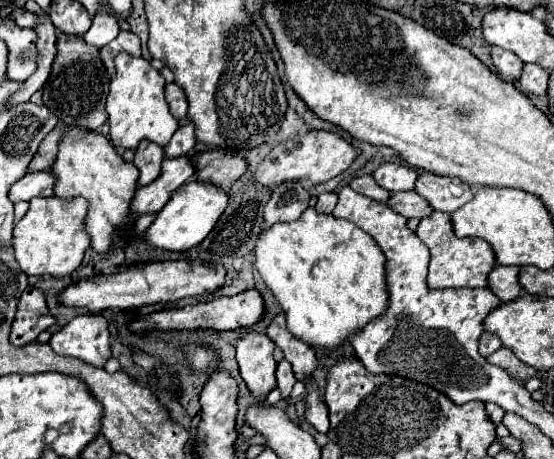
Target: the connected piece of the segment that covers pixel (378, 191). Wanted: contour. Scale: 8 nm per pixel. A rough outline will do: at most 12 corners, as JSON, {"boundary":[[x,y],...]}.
{"boundary":[[371,175],[353,179],[351,185],[357,193],[375,201],[391,197],[387,189],[373,181]]}

